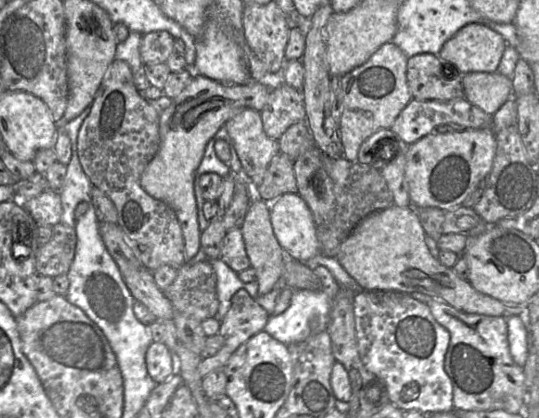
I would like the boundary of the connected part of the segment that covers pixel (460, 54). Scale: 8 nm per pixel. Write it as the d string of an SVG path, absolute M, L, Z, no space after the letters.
M469 23L443 45L438 57L450 72L493 73L497 71L506 45L505 39L488 26Z

